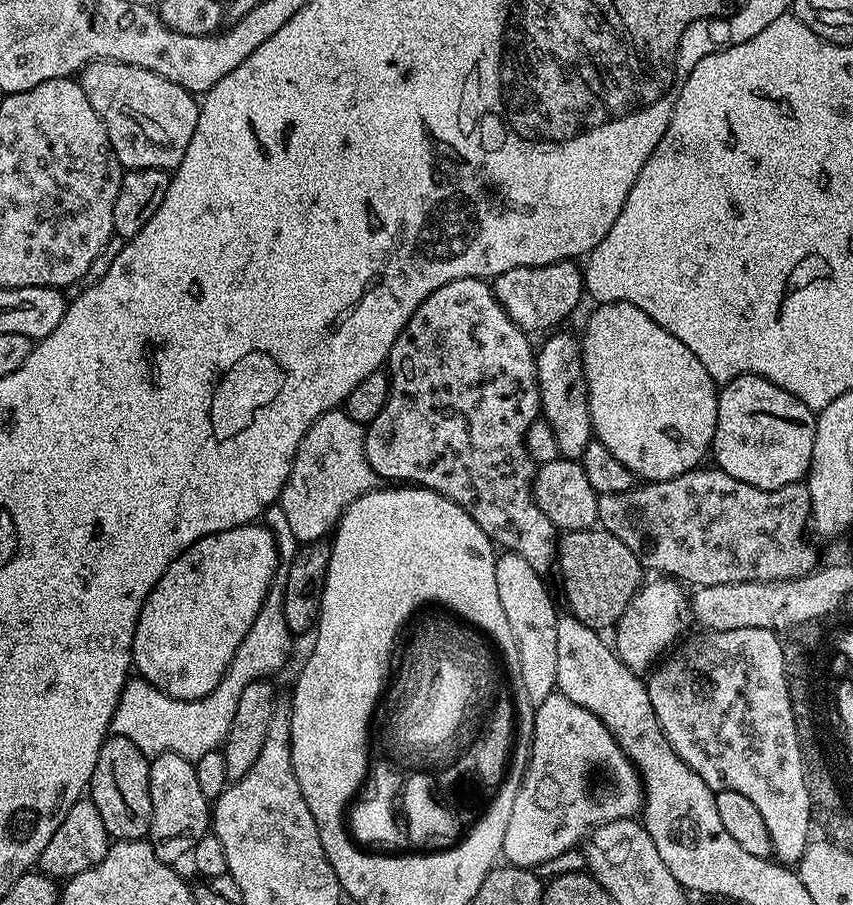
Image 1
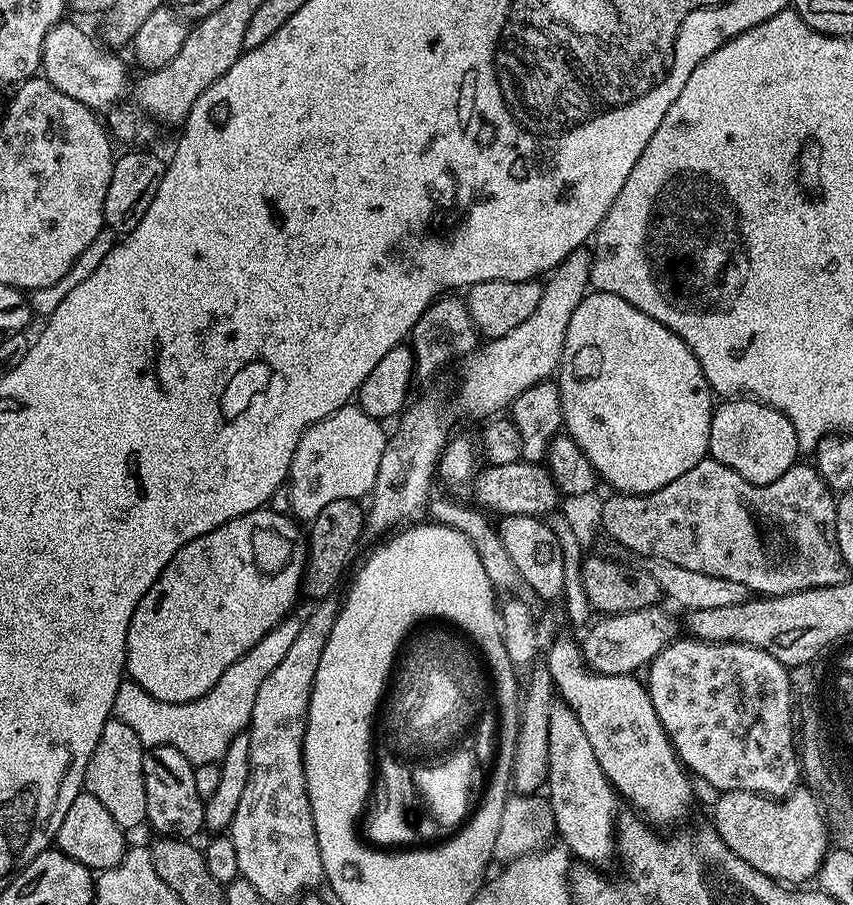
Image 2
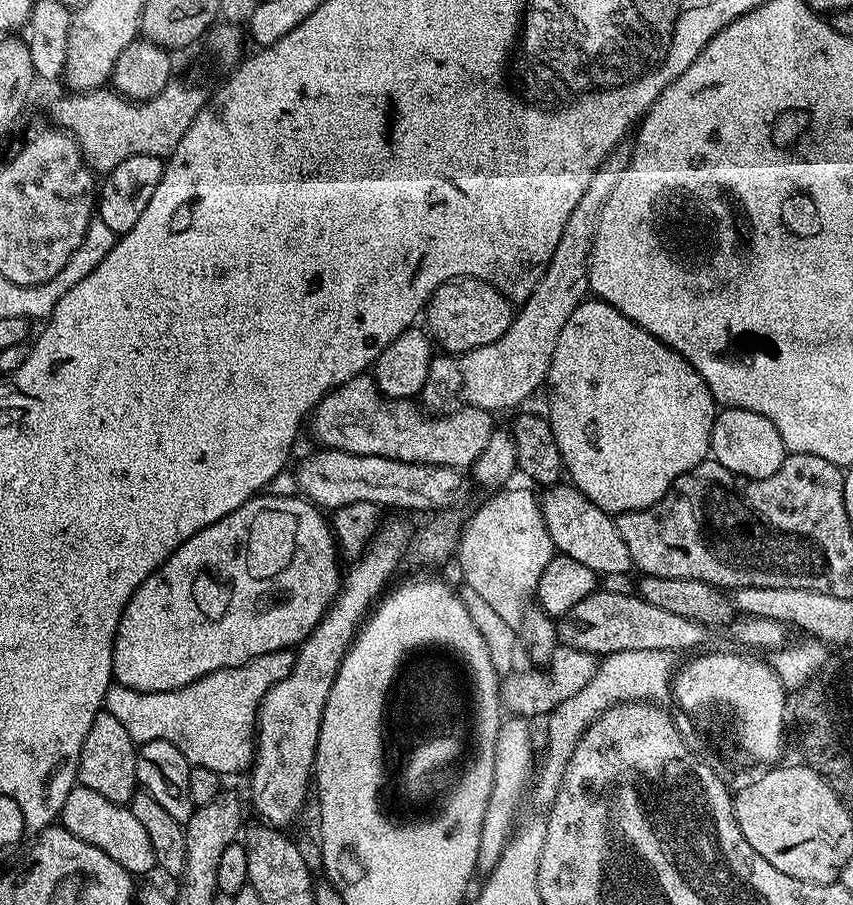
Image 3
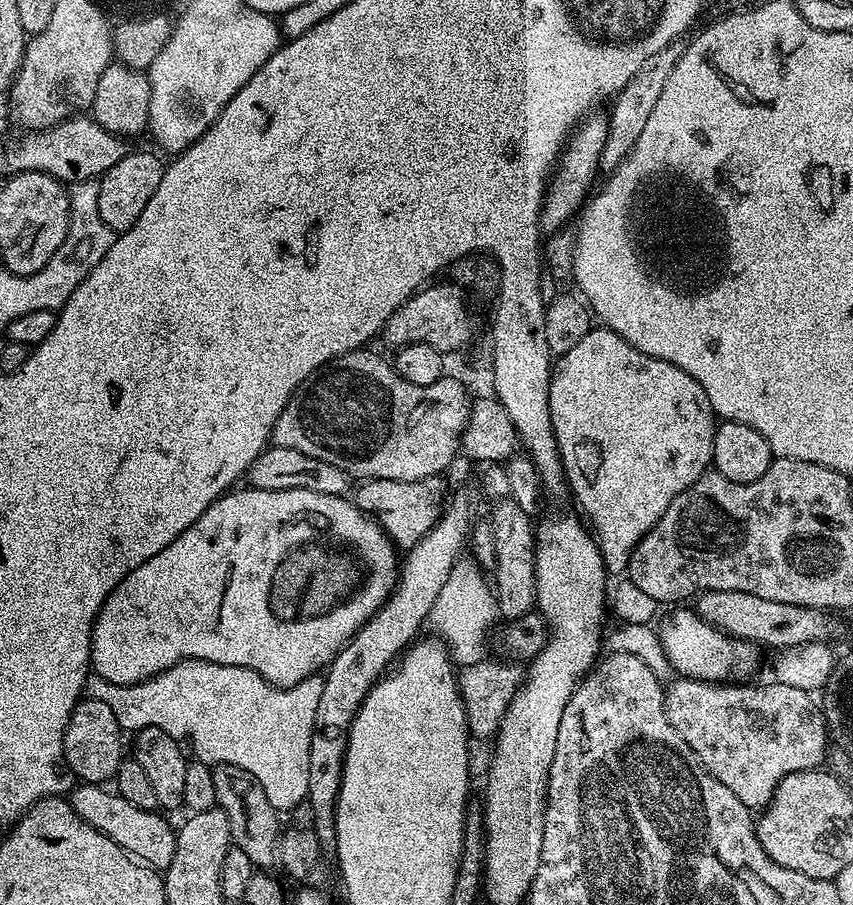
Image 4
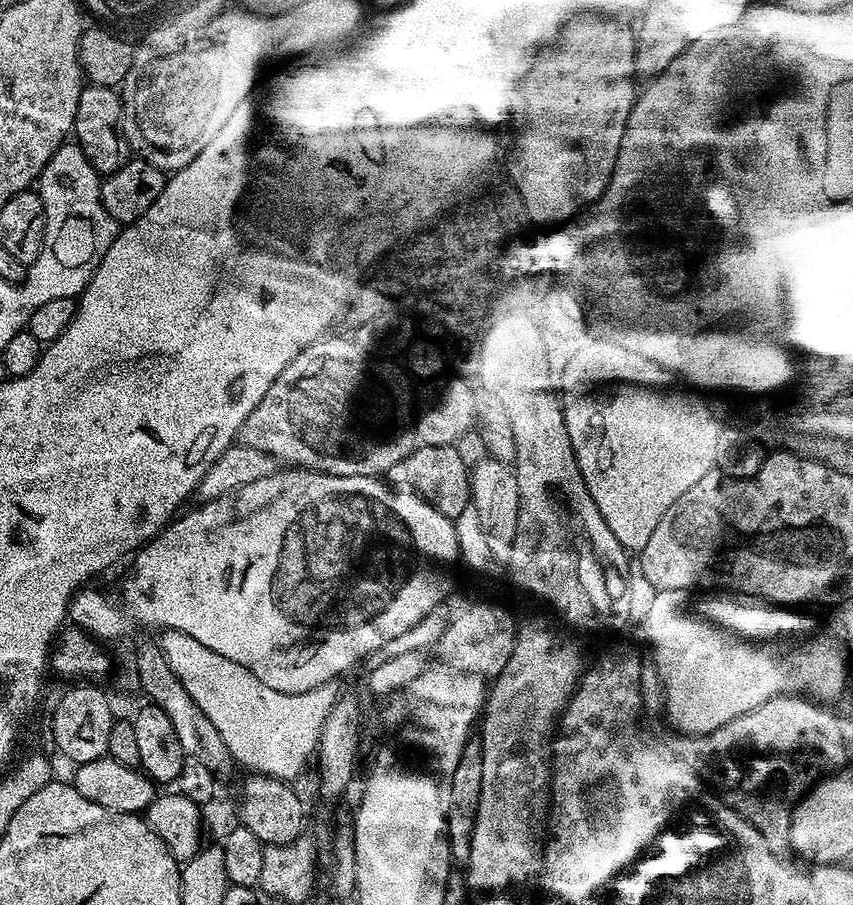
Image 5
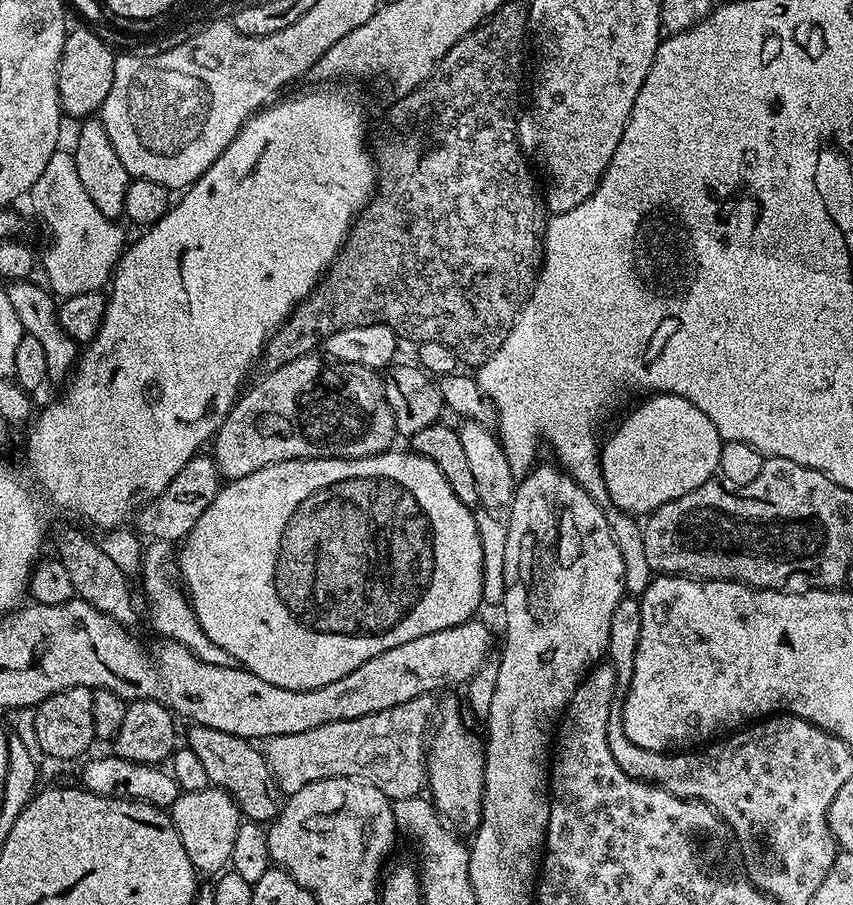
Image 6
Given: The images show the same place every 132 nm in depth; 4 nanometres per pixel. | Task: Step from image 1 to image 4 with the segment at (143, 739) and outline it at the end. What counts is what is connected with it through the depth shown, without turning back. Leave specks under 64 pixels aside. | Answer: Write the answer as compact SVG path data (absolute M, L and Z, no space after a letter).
M179 660L173 668L140 684L111 684L106 678L89 675L84 683L84 696L110 706L114 718L118 718L118 726L125 733L135 734L144 728L166 730L170 738L183 742L190 752L192 747L191 755L203 764L229 764L246 770L246 774L253 776L258 786L266 790L270 806L274 806L277 813L285 814L291 808L303 805L308 798L311 732L323 684L324 676L317 674L289 688L277 688L249 668L212 664L208 660Z

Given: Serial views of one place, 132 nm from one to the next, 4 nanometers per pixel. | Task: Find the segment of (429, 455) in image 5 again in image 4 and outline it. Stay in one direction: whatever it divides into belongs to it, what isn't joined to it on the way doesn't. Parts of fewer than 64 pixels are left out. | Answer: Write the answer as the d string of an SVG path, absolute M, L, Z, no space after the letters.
M443 475L422 478L418 482L368 478L361 483L364 485L354 495L354 502L383 528L397 549L407 550L415 546L443 514L450 495L450 487L444 479Z

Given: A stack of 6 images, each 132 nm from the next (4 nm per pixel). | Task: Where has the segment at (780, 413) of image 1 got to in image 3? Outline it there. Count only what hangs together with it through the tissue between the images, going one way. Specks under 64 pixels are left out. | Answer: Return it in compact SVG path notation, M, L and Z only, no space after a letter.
M724 408L717 411L716 421L712 427L712 446L710 449L711 459L717 460L726 470L730 470L736 477L744 480L761 480L770 478L782 466L786 455L784 439L778 430L774 430L774 422L754 410L742 410L741 408Z

